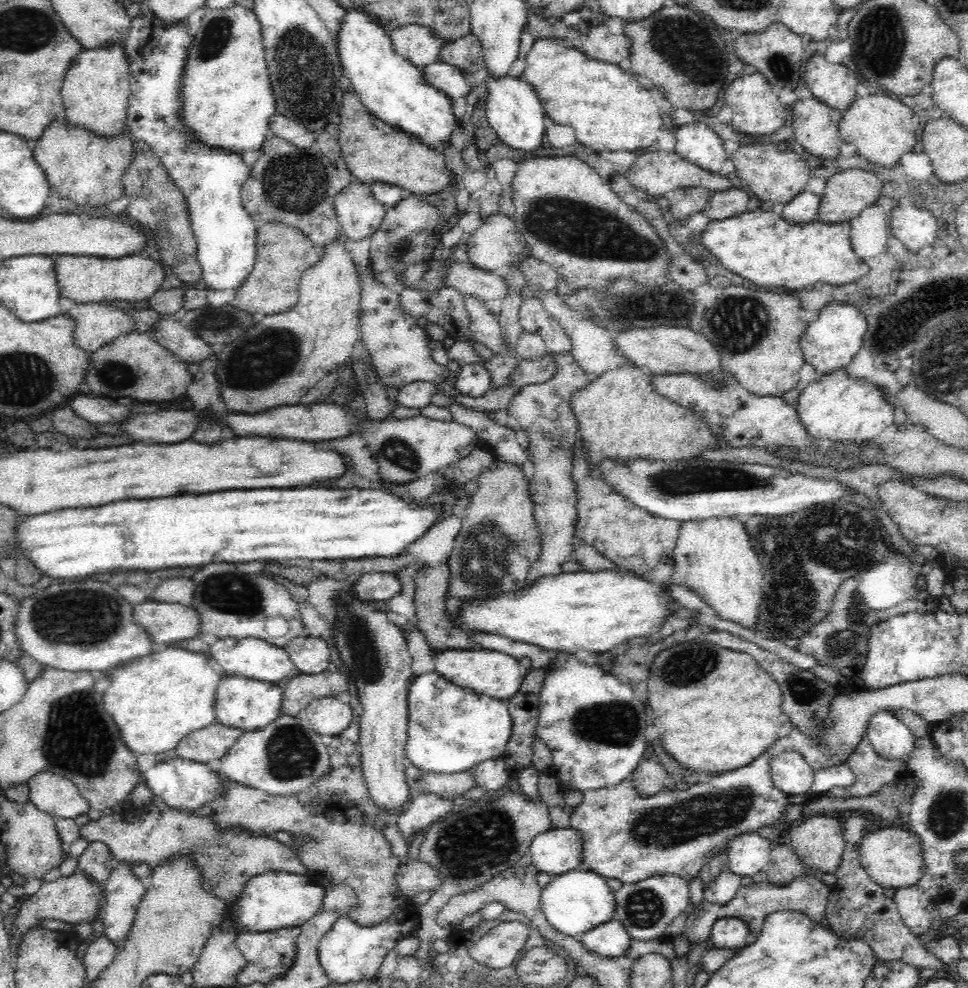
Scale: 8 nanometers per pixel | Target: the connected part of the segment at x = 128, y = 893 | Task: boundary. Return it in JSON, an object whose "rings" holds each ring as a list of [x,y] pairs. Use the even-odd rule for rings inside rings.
{"rings":[[[121,861],[117,869],[111,870],[107,876],[102,912],[104,936],[119,949],[127,940],[146,889],[134,876],[132,865],[126,861]]]}

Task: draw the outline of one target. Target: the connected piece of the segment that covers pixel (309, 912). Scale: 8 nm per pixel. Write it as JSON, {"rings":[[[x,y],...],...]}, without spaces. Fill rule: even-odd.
{"rings":[[[288,872],[260,873],[244,884],[243,892],[229,910],[238,917],[239,929],[251,932],[275,932],[278,928],[301,926],[320,913],[325,898],[324,888],[313,884],[307,875]]]}

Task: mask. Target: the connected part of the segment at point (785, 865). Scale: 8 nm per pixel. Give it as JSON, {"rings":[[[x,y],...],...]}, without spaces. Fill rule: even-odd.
{"rings":[[[788,843],[772,847],[765,870],[768,882],[776,887],[789,886],[798,876],[807,873],[804,863]]]}

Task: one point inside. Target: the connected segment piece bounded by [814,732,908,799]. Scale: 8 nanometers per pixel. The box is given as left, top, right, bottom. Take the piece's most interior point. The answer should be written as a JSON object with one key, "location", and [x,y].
{"location":[872,772]}

